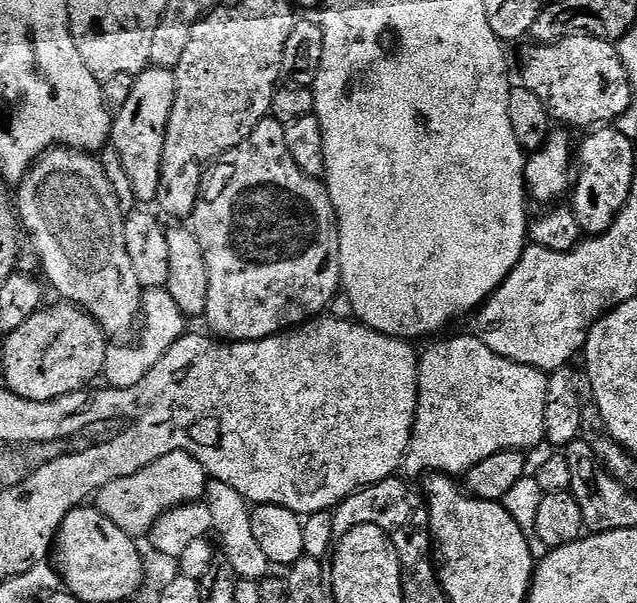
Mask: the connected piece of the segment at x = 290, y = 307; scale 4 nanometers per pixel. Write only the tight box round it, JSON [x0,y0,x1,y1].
[194,116,342,342]

